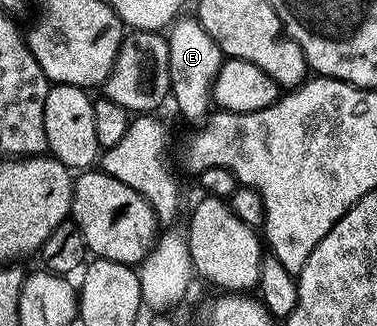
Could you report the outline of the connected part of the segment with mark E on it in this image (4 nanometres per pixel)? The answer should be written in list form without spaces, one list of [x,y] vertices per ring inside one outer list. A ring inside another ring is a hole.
[[[176,18],[166,32],[169,45],[169,77],[171,78],[170,98],[173,103],[175,99],[180,113],[185,118],[203,121],[208,118],[209,112],[212,110],[211,87],[215,83],[225,56],[223,50],[217,45],[217,41],[213,41],[213,37],[209,37],[209,33],[205,33],[198,18],[183,18]]]

